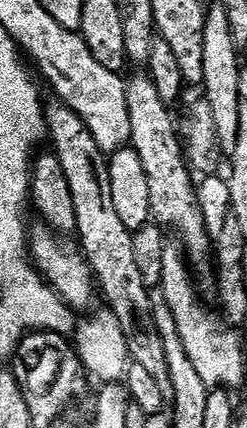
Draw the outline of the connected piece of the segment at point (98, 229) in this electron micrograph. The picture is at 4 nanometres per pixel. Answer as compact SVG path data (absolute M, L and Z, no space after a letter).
M60 100L52 101L48 101L45 106L49 140L55 144L53 152L61 160L61 168L65 168L65 180L69 180L69 188L73 188L73 202L77 208L77 242L81 247L81 253L91 266L91 273L95 276L101 298L108 302L104 303L111 313L117 316L125 332L125 340L131 353L130 361L142 364L157 379L165 400L171 404L173 380L169 372L169 359L165 356L165 340L161 340L161 332L157 330L155 317L151 314L152 291L145 284L145 280L141 280L141 271L137 268L137 259L133 253L133 232L125 228L125 223L117 217L117 208L113 204L113 188L109 188L108 155L104 154L97 140L93 140L93 132L89 132L85 120L81 120L81 116L73 108Z

